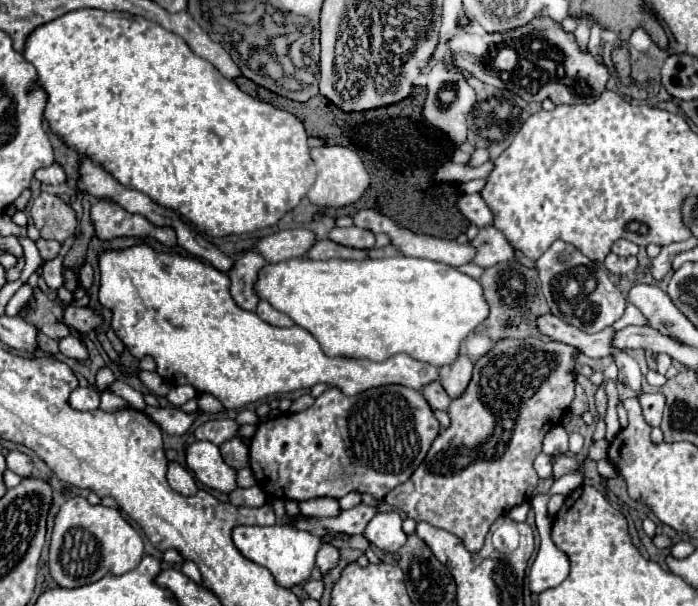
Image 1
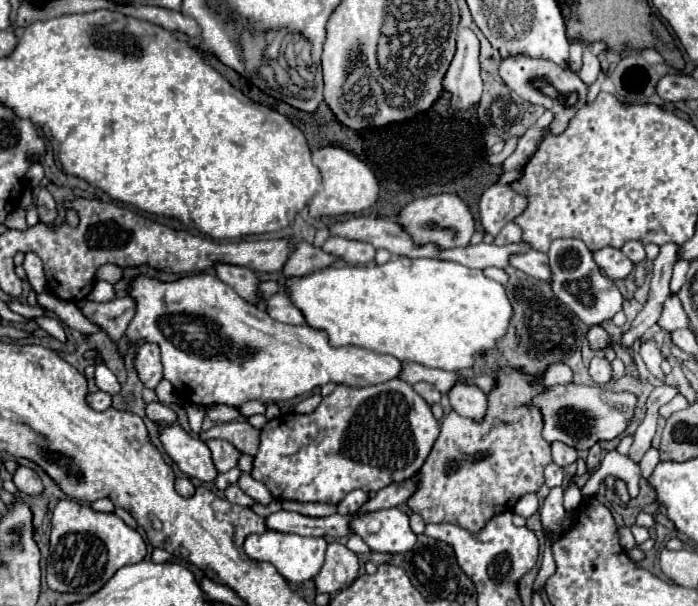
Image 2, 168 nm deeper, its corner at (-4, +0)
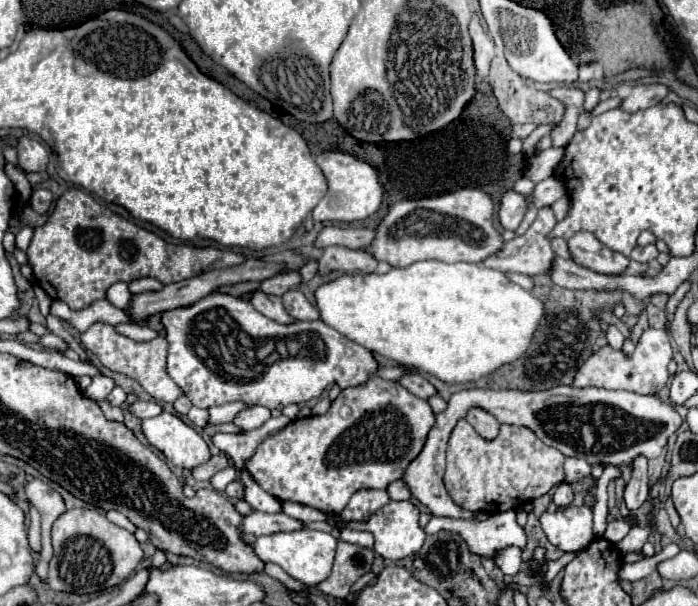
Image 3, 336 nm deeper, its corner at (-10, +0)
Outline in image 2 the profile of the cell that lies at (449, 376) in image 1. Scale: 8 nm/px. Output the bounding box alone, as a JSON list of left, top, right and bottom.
[448,382,486,420]

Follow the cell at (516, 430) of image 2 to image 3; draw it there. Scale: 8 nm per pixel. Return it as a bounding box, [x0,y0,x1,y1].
[444,420,564,514]

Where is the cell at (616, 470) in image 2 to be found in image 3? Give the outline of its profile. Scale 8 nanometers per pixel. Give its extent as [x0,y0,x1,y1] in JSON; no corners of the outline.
[616,526,650,554]

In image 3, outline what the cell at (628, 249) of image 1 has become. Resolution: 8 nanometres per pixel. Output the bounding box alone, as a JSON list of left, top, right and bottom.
[630,244,658,262]

